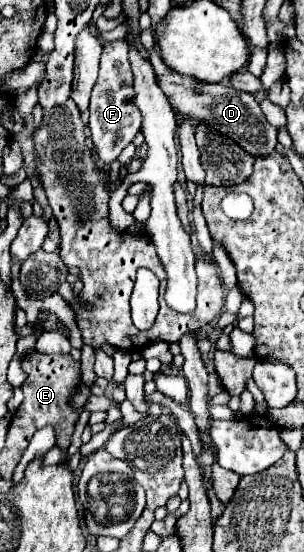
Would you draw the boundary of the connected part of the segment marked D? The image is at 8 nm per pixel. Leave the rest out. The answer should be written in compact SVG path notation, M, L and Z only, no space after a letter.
M156 48L150 54L150 62L154 66L158 84L160 84L162 92L166 94L174 112L186 112L186 116L190 116L190 120L194 120L194 124L200 124L200 122L210 124L220 134L242 144L242 148L246 152L250 152L252 156L262 156L262 154L268 154L276 148L276 144L278 144L276 128L272 128L268 124L268 120L264 118L254 94L240 92L228 84L202 84L202 80L186 78L178 72L170 70L160 60L160 52Z

